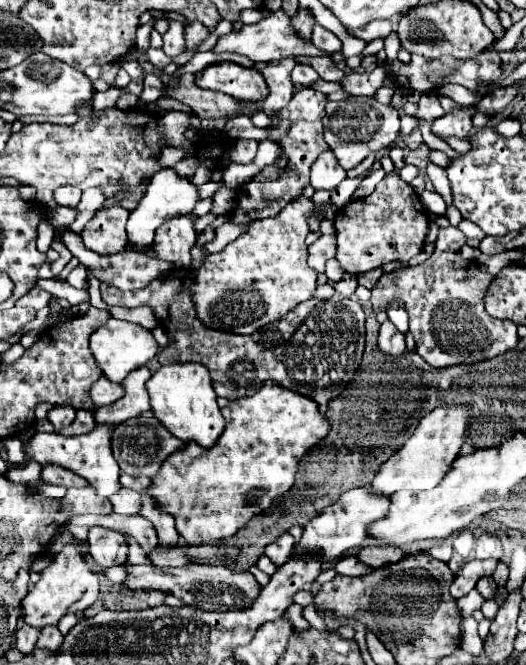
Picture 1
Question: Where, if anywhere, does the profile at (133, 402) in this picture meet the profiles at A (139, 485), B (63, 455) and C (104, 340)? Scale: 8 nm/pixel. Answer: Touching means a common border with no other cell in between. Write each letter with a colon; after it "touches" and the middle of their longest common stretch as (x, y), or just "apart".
A: apart
B: touches (106, 424)
C: touches (130, 371)

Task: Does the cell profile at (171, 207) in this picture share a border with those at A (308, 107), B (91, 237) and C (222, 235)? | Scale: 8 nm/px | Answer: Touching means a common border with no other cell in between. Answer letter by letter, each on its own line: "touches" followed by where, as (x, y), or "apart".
A: apart
B: touches (125, 228)
C: apart

